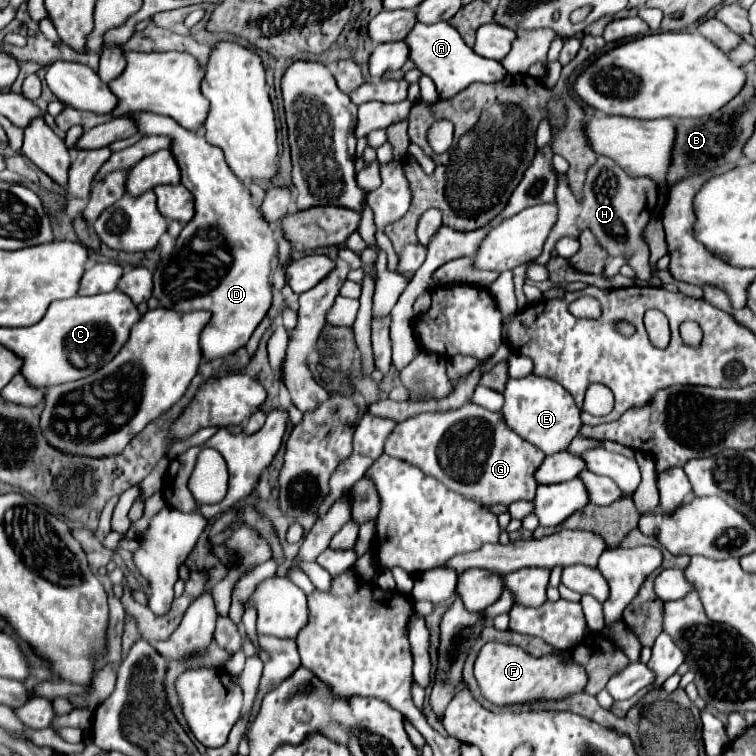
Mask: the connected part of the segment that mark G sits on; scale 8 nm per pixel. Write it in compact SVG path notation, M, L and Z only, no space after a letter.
M472 402L452 412L418 414L400 422L386 440L384 452L418 466L452 492L486 506L532 500L538 486L534 470L546 458L542 450L512 432L500 412L490 412Z

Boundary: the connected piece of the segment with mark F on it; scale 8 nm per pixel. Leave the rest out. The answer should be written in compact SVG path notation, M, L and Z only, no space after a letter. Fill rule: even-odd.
M488 642L476 658L474 676L482 690L482 696L496 706L528 704L536 700L564 700L572 694L584 692L588 682L586 670L574 662L568 652L558 652L550 656L532 658L518 646L506 646L500 642ZM558 684L558 686L556 686Z

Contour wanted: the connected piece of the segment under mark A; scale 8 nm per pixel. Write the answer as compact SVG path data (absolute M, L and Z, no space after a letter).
M447 21L436 22L436 24L416 24L406 36L406 44L410 48L410 60L416 64L416 68L430 76L436 84L436 90L442 98L452 98L456 92L466 88L472 82L500 82L506 76L506 70L500 62L480 58L474 54L474 50L466 46L457 30L454 30Z

